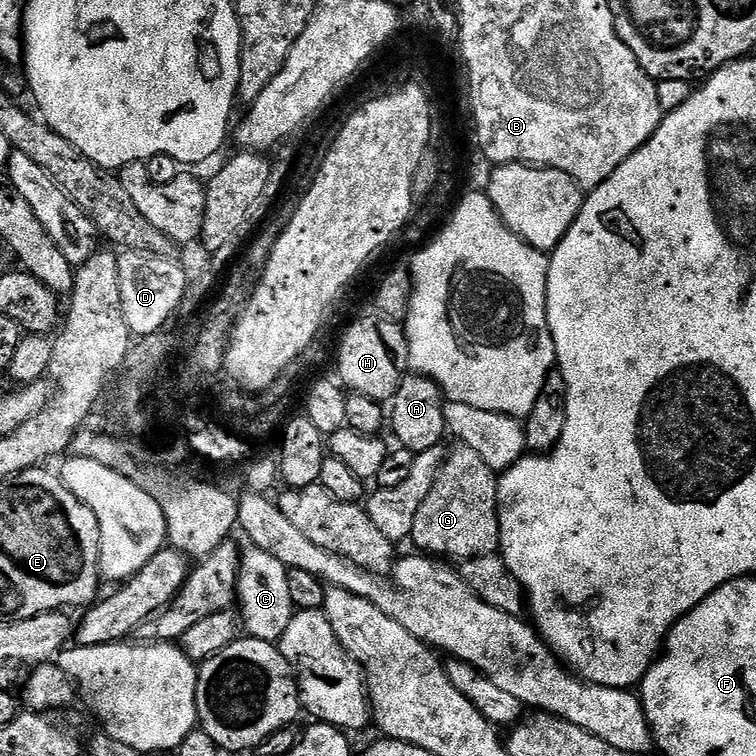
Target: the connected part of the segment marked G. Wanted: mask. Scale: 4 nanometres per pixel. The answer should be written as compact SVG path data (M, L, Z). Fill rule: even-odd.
M456 446L453 452L447 453L444 465L440 468L438 478L434 482L434 486L430 486L430 494L426 494L426 502L422 502L422 507L418 509L418 515L414 518L414 530L412 531L411 543L416 543L421 553L431 554L436 558L448 558L444 556L453 556L456 562L473 560L479 556L490 556L500 551L500 507L498 506L498 498L496 497L496 485L498 483L497 473L490 470L490 466L486 466L486 462L482 462L482 458L478 458L478 454L474 454L474 450L463 446Z

